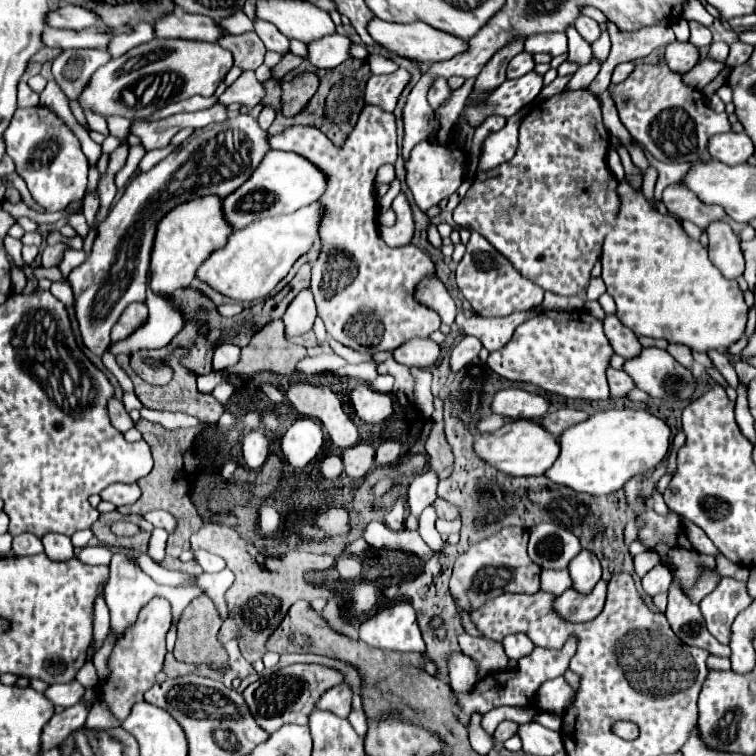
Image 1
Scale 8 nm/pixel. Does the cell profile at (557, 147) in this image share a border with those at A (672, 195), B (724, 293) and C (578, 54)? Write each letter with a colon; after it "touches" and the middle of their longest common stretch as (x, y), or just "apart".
A: apart
B: touches (615, 221)
C: apart

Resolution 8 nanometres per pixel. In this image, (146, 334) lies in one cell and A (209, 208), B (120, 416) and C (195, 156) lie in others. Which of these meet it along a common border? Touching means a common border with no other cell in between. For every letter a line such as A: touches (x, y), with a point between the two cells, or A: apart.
A: touches (156, 292)
B: apart
C: touches (145, 294)

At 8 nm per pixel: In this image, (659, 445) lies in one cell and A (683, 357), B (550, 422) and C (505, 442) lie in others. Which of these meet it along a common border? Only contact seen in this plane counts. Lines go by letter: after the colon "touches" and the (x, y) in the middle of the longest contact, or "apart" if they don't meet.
A: apart
B: touches (574, 424)
C: touches (557, 457)

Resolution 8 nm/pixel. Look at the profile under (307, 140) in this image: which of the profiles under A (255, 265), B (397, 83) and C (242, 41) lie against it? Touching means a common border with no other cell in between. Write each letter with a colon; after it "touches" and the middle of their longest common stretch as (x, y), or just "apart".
A: touches (322, 218)
B: touches (380, 107)
C: apart

